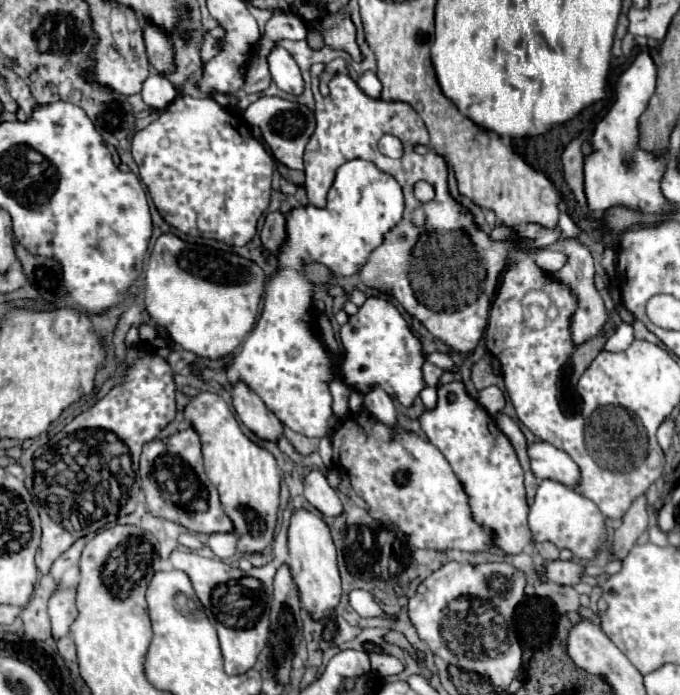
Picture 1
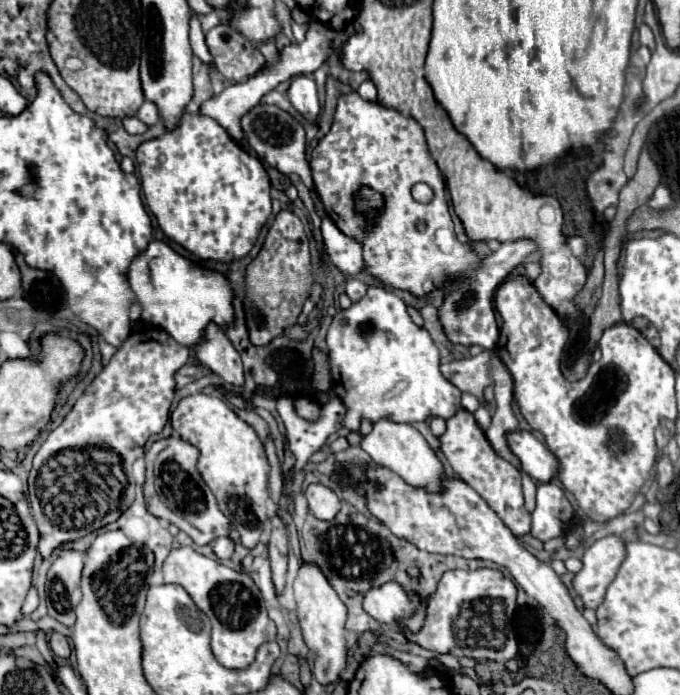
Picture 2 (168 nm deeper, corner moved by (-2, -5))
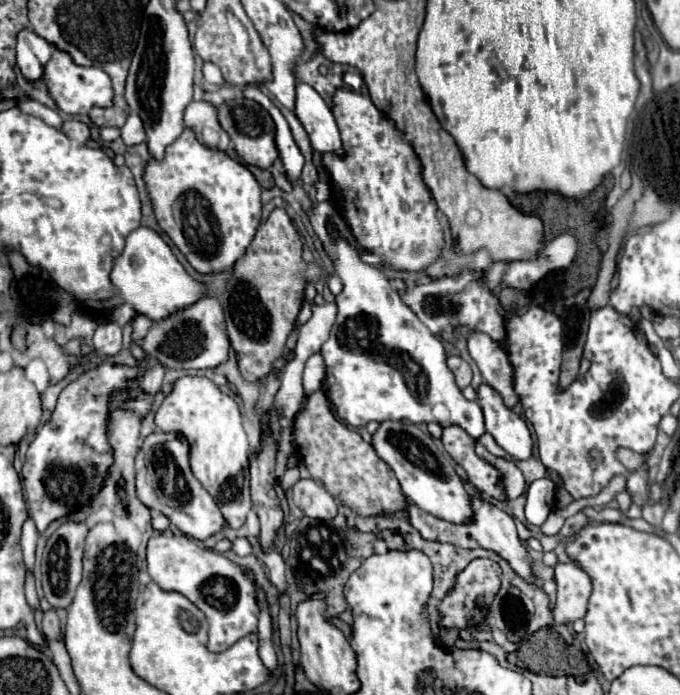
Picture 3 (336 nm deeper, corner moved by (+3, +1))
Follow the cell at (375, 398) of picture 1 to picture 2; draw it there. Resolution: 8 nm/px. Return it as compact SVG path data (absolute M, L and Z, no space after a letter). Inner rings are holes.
M380 420L380 422L374 424L372 432L368 436L364 436L360 446L370 454L370 458L376 464L390 468L410 486L424 488L430 494L438 494L440 490L444 490L444 486L442 486L442 480L446 480L444 466L438 460L438 456L434 454L434 450L430 448L430 444L424 440L424 436L414 426L396 424L396 422L390 422L390 420Z

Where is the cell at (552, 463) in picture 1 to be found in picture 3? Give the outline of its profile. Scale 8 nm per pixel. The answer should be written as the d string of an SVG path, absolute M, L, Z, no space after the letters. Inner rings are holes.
M487 384L479 386L477 396L485 414L485 428L495 438L495 442L515 460L531 458L533 438L525 420L505 408L501 396Z

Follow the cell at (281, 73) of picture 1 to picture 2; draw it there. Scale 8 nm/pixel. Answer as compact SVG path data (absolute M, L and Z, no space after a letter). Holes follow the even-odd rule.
M296 76L290 90L288 98L292 106L310 122L316 122L320 116L320 102L318 102L318 92L316 92L316 82L308 76Z

